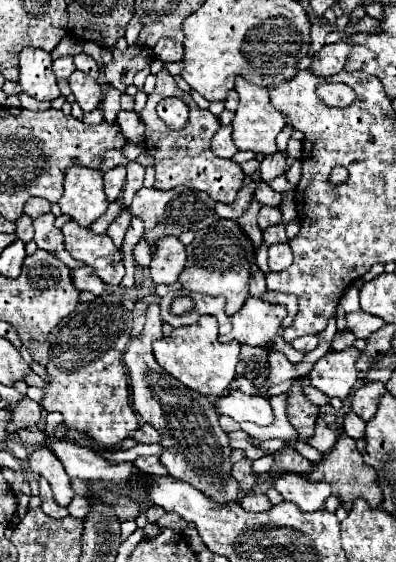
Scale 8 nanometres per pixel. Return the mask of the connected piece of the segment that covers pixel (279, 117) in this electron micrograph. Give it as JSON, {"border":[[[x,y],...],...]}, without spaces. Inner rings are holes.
{"border":[[[236,78],[236,92],[240,96],[238,102],[238,110],[236,116],[232,120],[232,128],[234,128],[234,144],[238,150],[252,150],[252,152],[262,152],[262,154],[274,154],[276,148],[276,136],[282,132],[282,128],[286,126],[286,118],[282,112],[278,112],[270,98],[268,98],[268,90],[266,88],[258,88],[250,82],[246,82],[244,78]]]}

